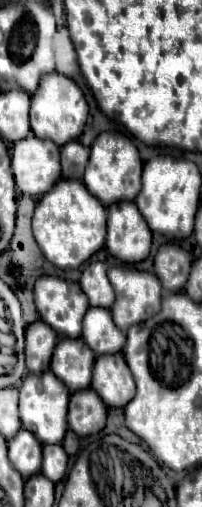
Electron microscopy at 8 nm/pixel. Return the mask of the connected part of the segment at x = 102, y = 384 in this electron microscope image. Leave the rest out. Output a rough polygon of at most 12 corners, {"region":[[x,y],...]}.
{"region":[[120,352],[96,358],[92,390],[124,408],[136,384]]}

